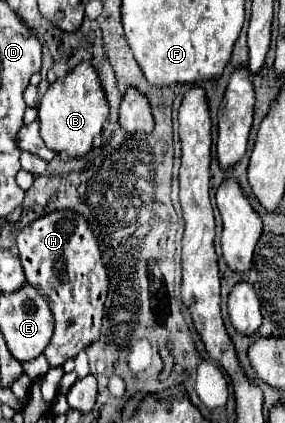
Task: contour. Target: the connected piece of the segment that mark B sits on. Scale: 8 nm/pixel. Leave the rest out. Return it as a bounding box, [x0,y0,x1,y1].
[39,63,109,159]

